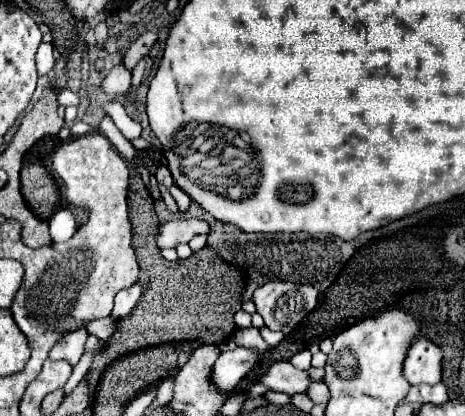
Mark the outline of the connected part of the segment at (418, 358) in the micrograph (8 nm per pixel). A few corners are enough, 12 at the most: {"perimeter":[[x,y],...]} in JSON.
{"perimeter":[[413,340],[403,362],[409,384],[441,382],[443,354]]}

